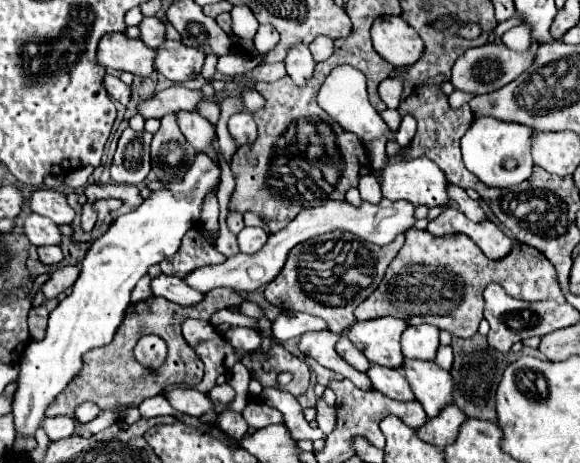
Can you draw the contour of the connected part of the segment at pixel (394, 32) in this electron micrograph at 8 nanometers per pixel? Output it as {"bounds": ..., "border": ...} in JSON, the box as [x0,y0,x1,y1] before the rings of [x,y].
{"bounds":[371,17,423,67],"border":[[[381,17],[371,29],[375,51],[393,67],[415,65],[423,55],[423,39],[401,17]]]}

